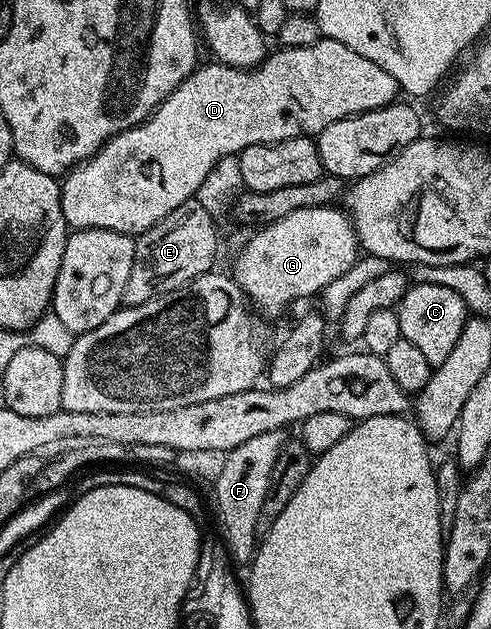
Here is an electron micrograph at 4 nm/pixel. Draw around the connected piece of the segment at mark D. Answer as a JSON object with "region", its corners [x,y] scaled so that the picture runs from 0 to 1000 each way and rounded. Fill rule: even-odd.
{"region":[[[652,59],[646,67],[629,75],[580,75],[560,76],[560,81],[546,84],[525,105],[509,108],[489,108],[485,105],[456,105],[444,95],[430,95],[424,105],[407,103],[379,127],[356,141],[326,169],[310,178],[308,186],[287,196],[285,200],[263,203],[238,216],[230,216],[210,231],[189,250],[179,251],[175,258],[165,258],[157,264],[145,266],[136,272],[124,289],[120,305],[120,323],[128,332],[128,342],[145,366],[171,366],[173,362],[222,362],[230,369],[255,369],[269,375],[293,372],[303,362],[312,362],[344,337],[352,337],[369,324],[391,320],[397,307],[418,286],[420,277],[428,272],[446,251],[485,248],[499,235],[515,229],[540,229],[542,226],[570,226],[591,219],[613,219],[619,216],[648,216],[670,197],[678,197],[697,188],[713,188],[717,181],[741,181],[754,175],[766,175],[778,169],[792,169],[815,154],[813,130],[776,108],[776,102],[760,102],[760,95],[743,95],[743,89],[727,89],[719,76],[703,76],[676,60]]]}

